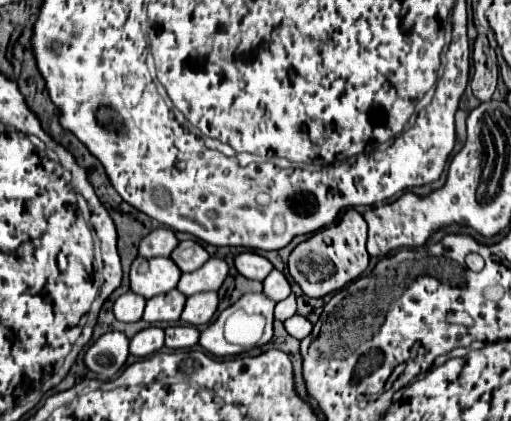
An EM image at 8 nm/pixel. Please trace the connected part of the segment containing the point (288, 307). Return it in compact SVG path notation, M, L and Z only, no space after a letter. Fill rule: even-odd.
M291 294L291 296L287 296L285 300L281 300L281 302L277 302L277 306L275 306L275 318L277 320L287 320L289 316L293 316L297 312L297 308L295 308L295 294Z

